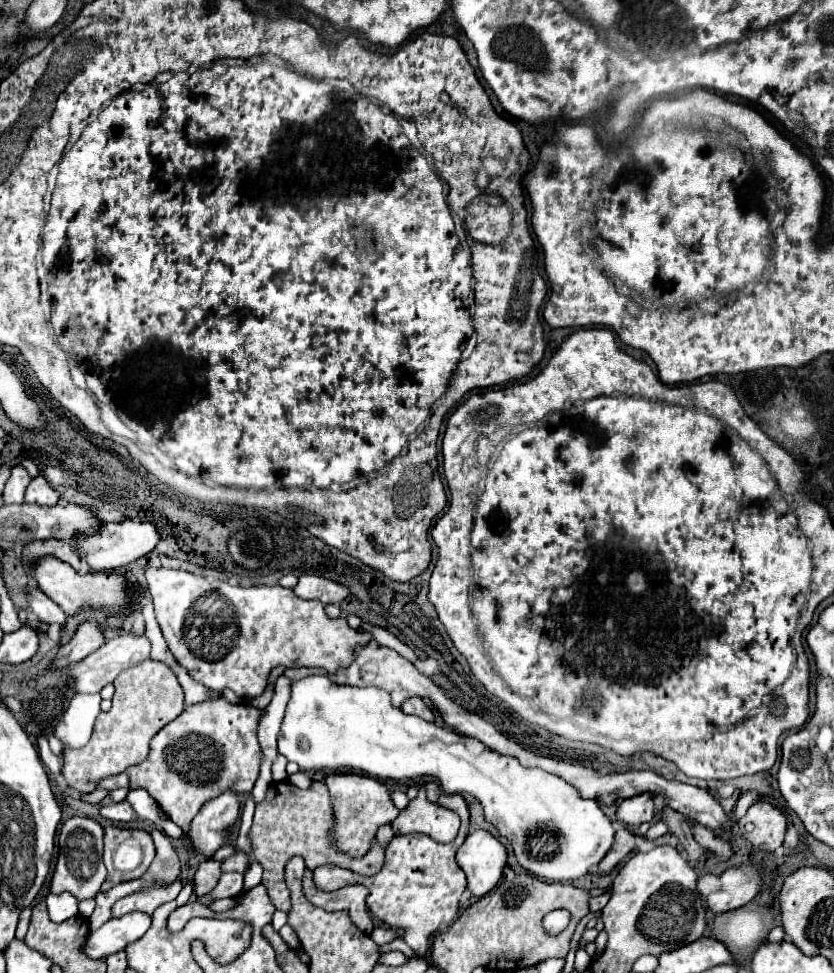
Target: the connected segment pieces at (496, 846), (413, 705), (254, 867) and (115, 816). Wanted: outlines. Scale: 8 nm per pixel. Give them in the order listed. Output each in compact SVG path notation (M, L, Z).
M476 830L468 834L464 844L458 848L456 862L466 874L466 888L470 890L472 898L482 898L494 890L502 878L506 848L496 836L488 834L486 830Z
M410 698L410 700L406 700L404 704L402 704L402 710L406 712L406 714L416 714L416 716L420 716L420 718L424 718L426 722L434 722L434 712L422 702L422 698Z
M252 862L250 868L244 872L244 890L250 890L250 888L258 886L262 874L262 866L258 866L258 862Z
M124 800L124 802L118 802L118 804L108 804L108 806L102 806L100 808L100 816L106 818L106 820L112 820L112 822L120 822L120 824L126 824L134 818L134 810L132 806Z

